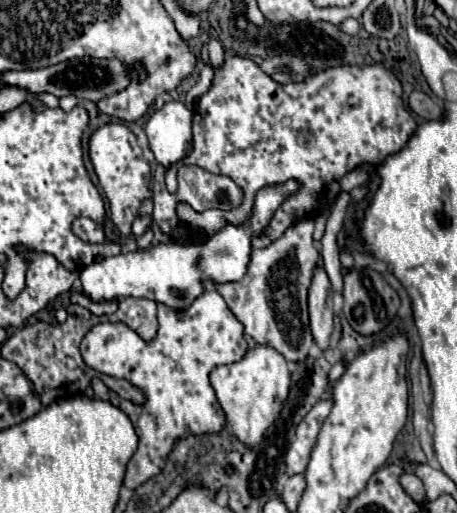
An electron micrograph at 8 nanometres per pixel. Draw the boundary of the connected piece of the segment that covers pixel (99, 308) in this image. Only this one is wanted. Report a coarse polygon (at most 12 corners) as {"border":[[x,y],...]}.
{"border":[[73,293],[71,303],[87,307],[95,315],[117,311],[117,301],[93,301]]}

